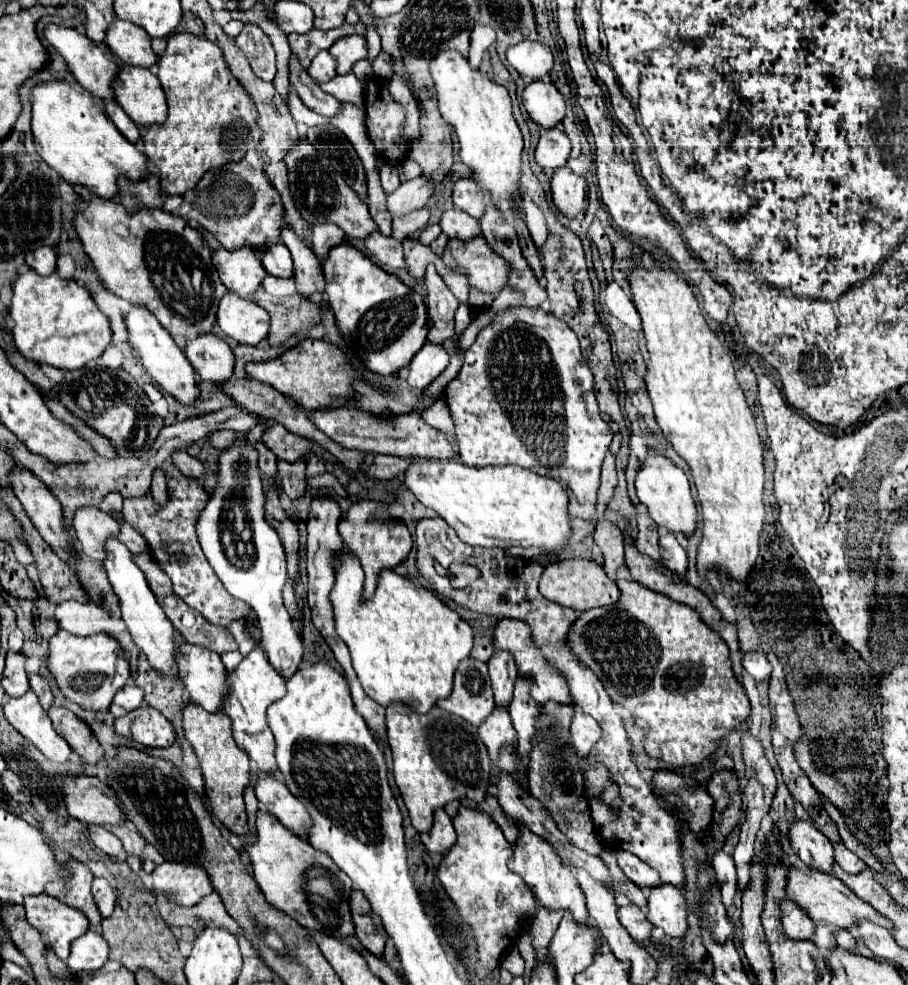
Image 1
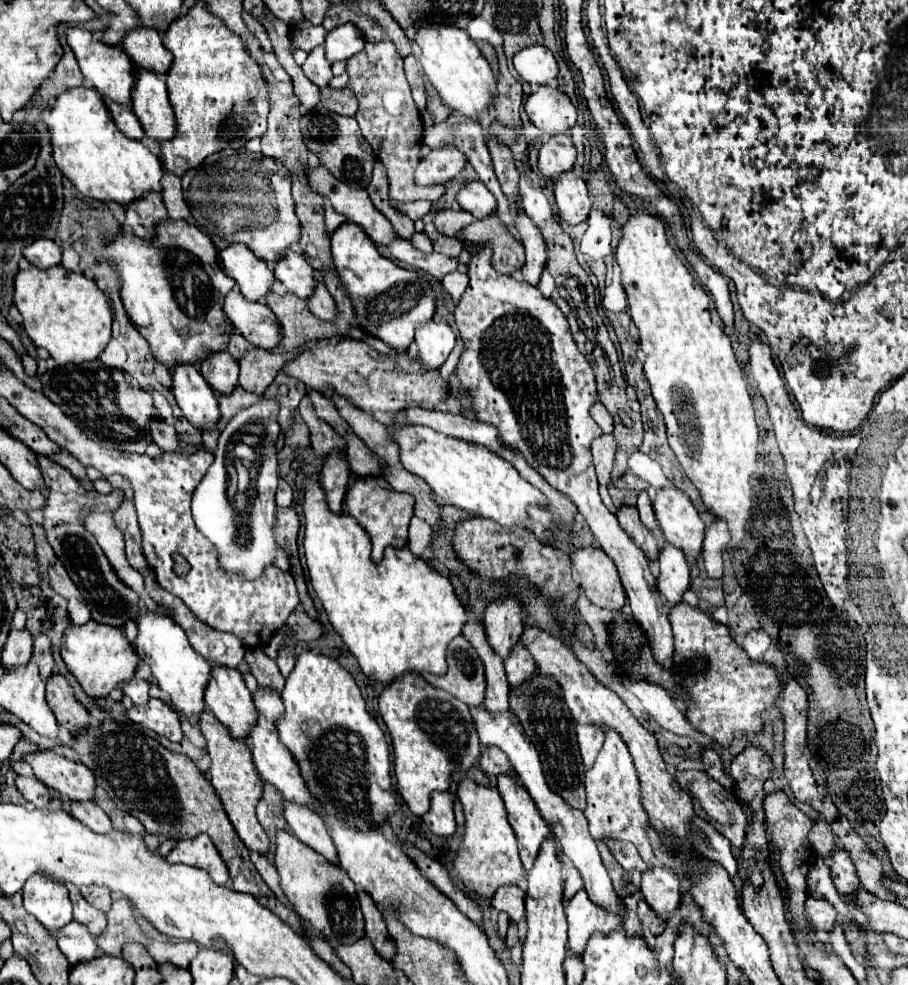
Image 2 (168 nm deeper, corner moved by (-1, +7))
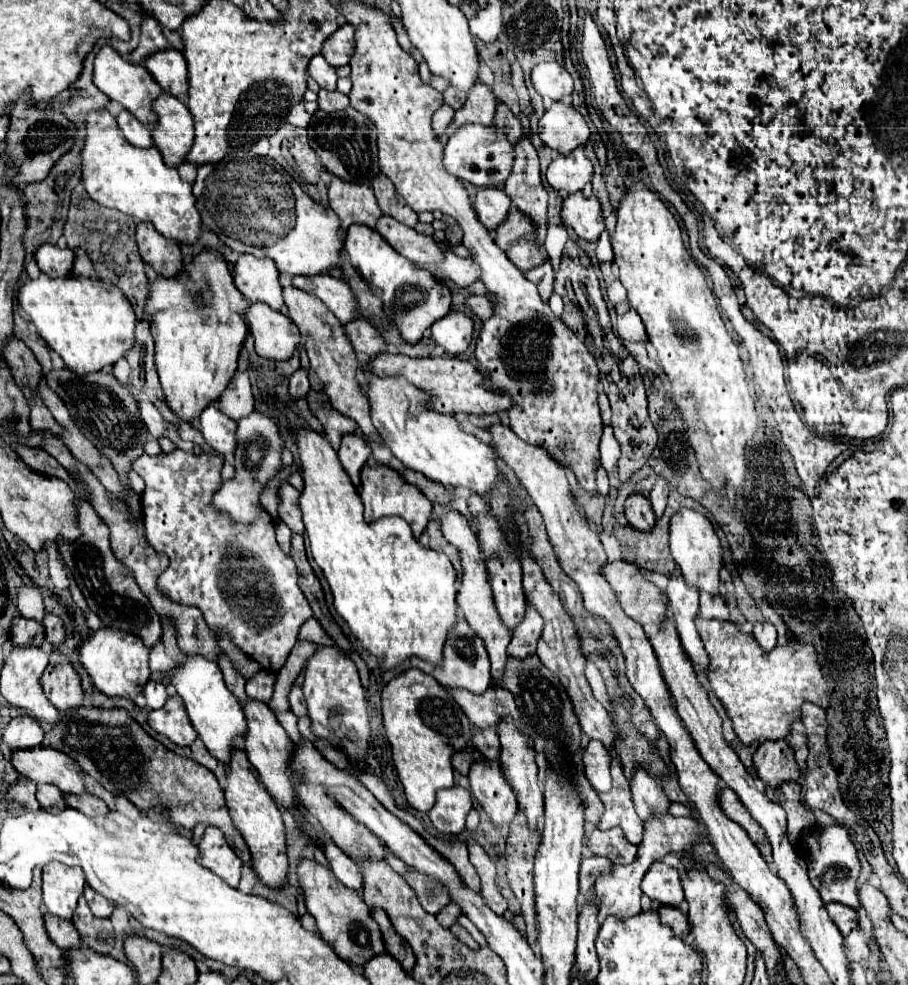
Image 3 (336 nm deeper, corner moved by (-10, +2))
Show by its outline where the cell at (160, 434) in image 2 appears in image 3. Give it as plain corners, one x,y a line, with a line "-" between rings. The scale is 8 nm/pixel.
140,402
140,410
142,410
142,418
144,418
144,424
148,426
148,432
158,440
164,436
166,432
166,424
160,416
160,412
156,410
156,406
152,402

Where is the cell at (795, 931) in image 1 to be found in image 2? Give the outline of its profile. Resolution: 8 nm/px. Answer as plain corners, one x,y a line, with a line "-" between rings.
809,897
805,903
805,915
809,917
809,921
817,931
833,931
837,923
837,911
829,901
823,899

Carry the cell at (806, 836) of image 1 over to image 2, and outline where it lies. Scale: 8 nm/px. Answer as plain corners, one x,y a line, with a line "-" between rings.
841,847
835,849
833,857
829,859
829,867
831,867
833,883
839,889
839,893
855,897
855,893
861,887
859,877
857,877
857,871
855,871
855,865
853,865
851,857

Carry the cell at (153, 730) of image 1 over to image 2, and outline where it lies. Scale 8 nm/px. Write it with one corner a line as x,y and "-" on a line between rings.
151,699
147,705
131,707
127,711
127,717
151,731
155,731
161,737
167,737
169,741
181,741
181,719
179,715
161,699

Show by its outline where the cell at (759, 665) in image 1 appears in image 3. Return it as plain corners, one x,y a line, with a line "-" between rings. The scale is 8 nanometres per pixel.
768,622
756,624
752,634
754,634
754,638
758,640
758,644
764,652
770,652
776,646
776,628
772,624
768,624

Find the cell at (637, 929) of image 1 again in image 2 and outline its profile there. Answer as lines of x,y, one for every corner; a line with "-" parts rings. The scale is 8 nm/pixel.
643,899
639,901
639,911
637,911
637,917
639,917
639,921
641,921
643,929
649,929
653,935
663,933
665,921
663,921
657,913
653,913
653,909
651,909
651,907
649,907

